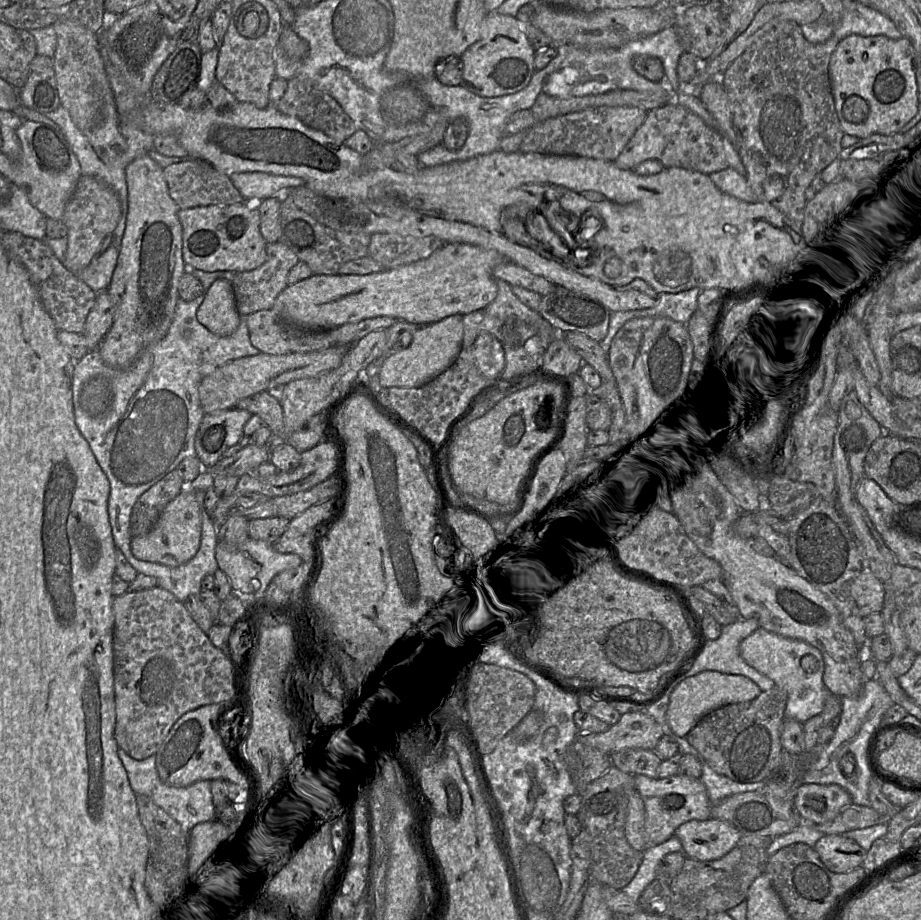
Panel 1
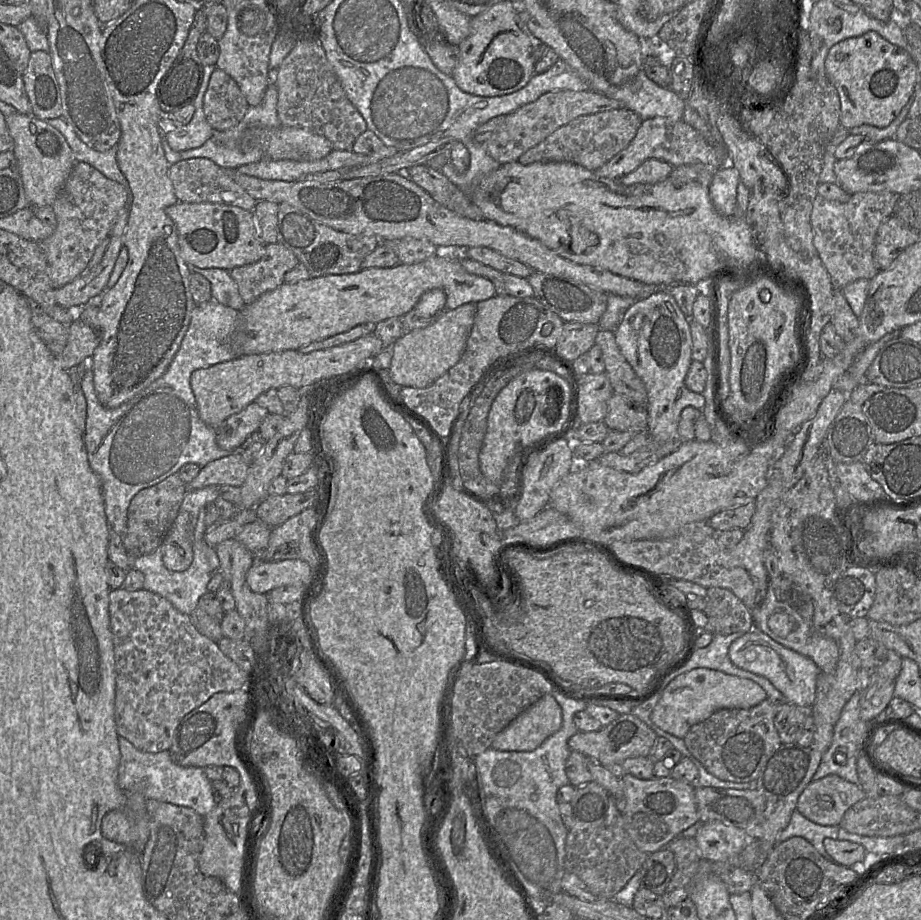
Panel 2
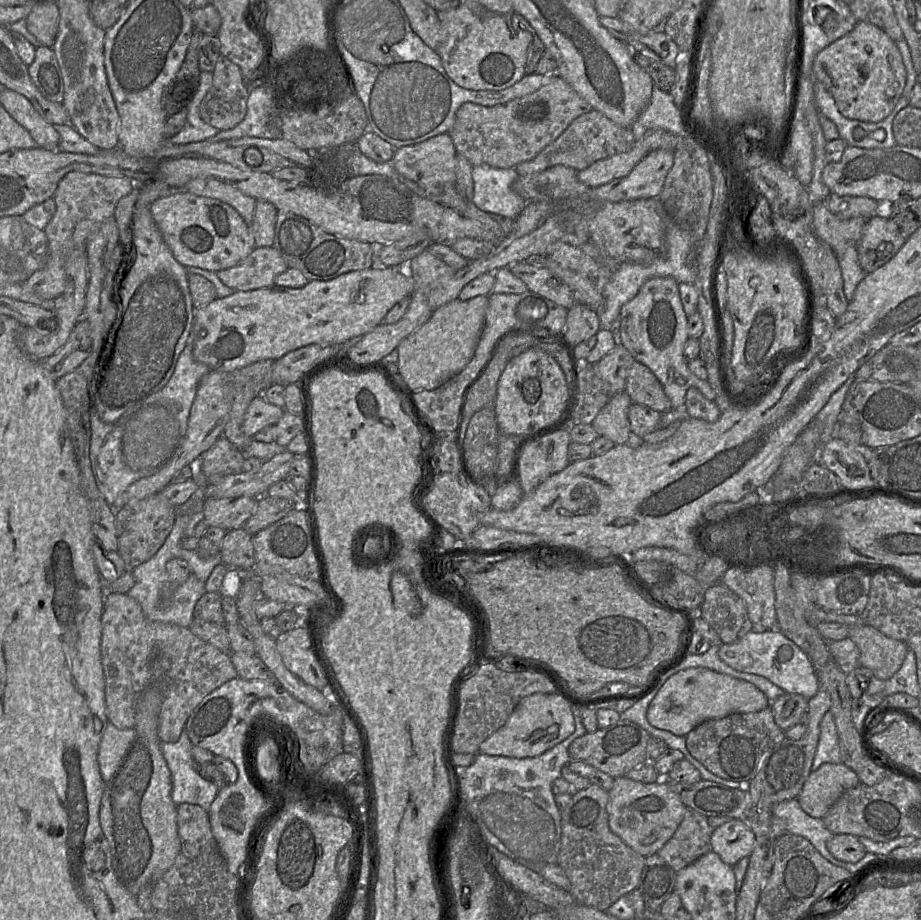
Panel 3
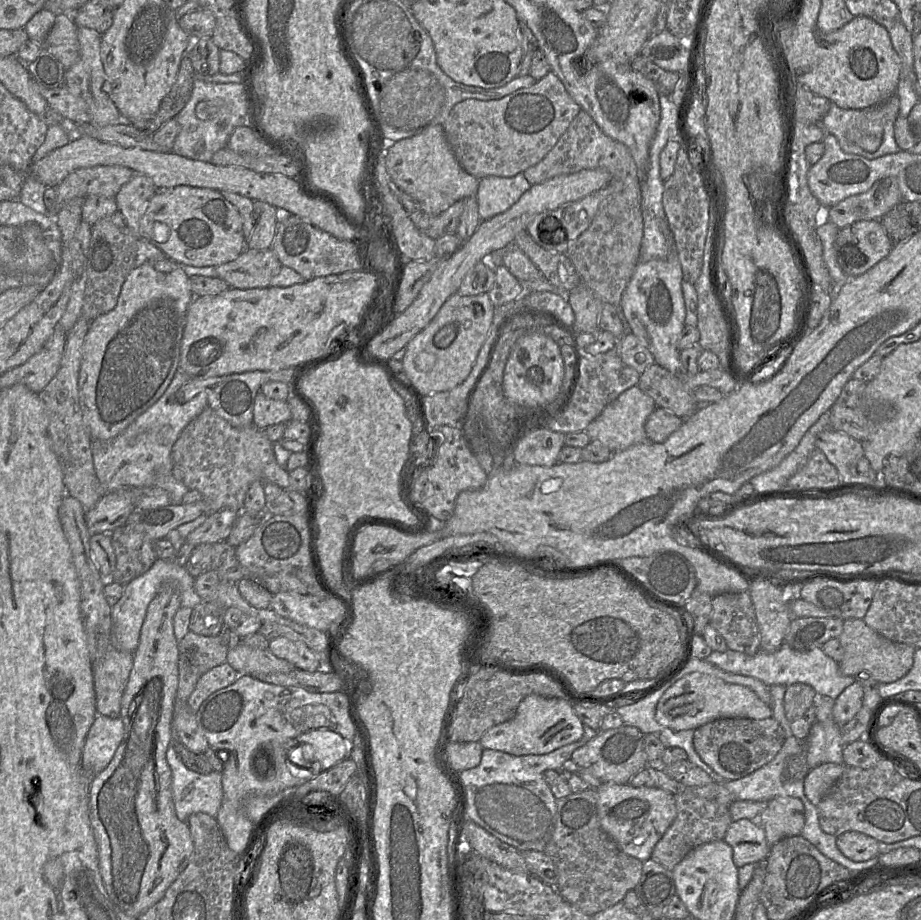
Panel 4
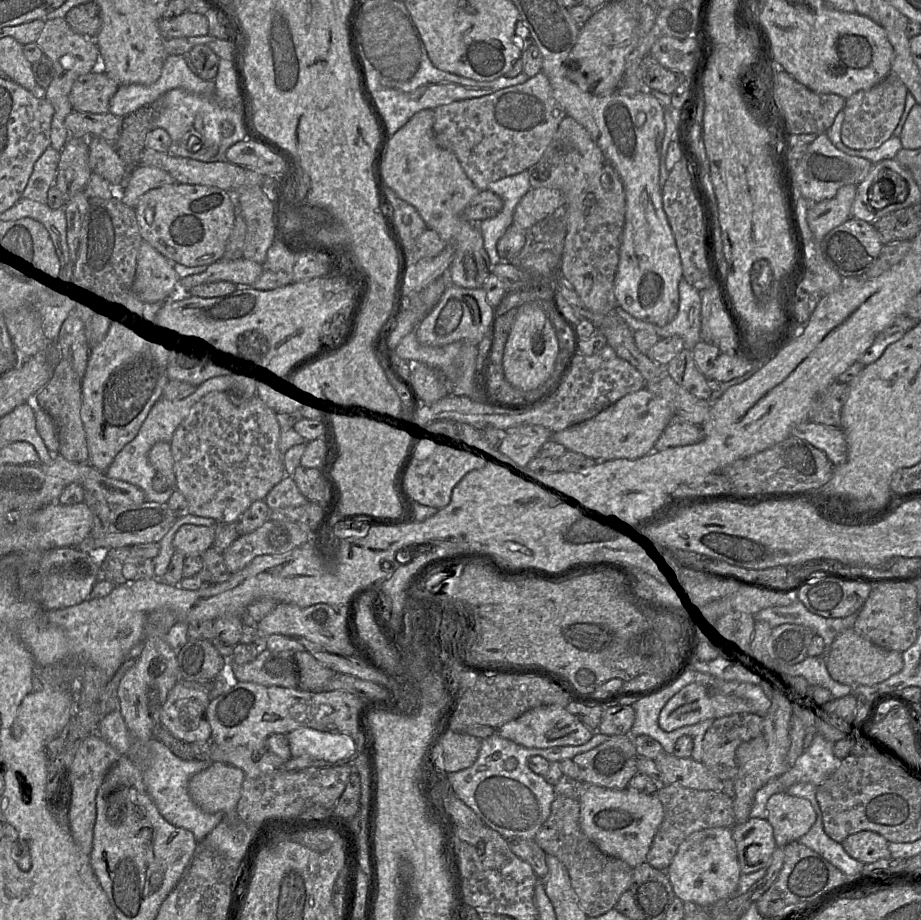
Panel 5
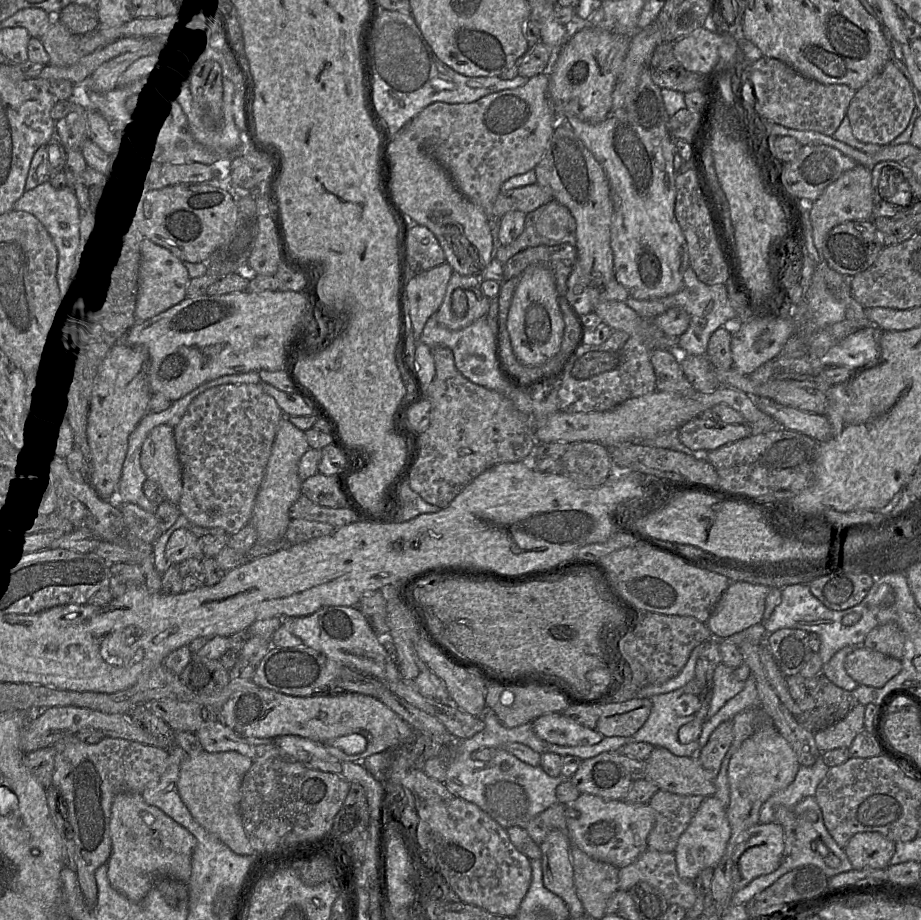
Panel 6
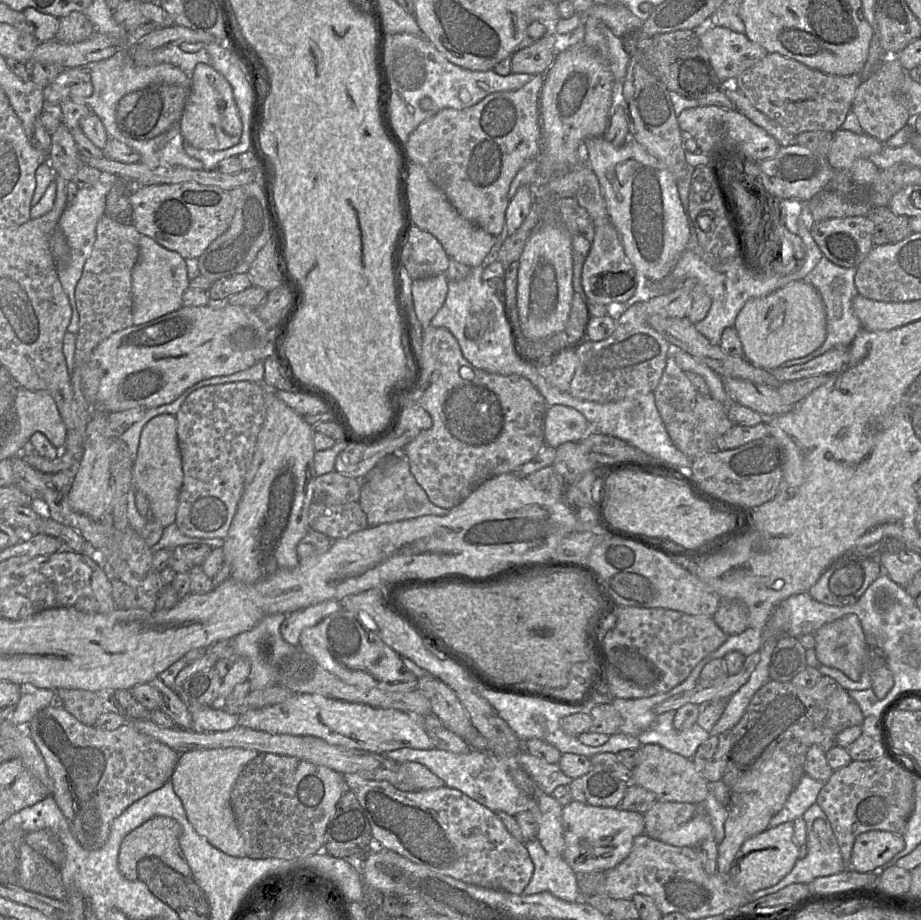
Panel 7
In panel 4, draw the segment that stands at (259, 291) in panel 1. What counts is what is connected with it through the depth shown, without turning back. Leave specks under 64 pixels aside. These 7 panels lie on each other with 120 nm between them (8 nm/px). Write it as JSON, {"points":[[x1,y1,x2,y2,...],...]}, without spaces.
{"points":[[246,248,235,260,216,266,217,277,232,288,252,289,270,286,271,279,280,271,282,264,272,248,257,250]]}

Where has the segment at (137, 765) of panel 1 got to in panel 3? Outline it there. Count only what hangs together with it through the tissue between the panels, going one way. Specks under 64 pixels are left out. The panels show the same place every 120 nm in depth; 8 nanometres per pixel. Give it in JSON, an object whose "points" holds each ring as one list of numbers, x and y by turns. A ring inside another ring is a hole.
{"points":[[108,722,98,749,98,764,103,782,108,782,115,773,135,733,133,728,118,729],[183,729,177,742,160,743,171,772,173,802,177,806,183,803,199,805,208,812,219,788,199,775,186,729]]}

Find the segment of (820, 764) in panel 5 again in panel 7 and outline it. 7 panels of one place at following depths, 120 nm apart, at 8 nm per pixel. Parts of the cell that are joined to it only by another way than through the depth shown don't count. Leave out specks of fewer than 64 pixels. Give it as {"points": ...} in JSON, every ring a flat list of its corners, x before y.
{"points":[[805,774,789,794,783,808,771,818,768,828,802,817,805,811,817,802,824,784]]}

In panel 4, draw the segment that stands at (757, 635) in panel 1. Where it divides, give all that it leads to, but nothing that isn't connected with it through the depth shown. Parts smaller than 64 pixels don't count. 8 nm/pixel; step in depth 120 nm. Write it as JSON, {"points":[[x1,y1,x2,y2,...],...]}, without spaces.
{"points":[[784,642,777,651,772,653,760,649,755,655,750,656,728,649,725,652,712,651,705,660,726,672,754,677,769,686,805,683,812,686,818,696,829,696,832,699,856,681,855,676,842,674,838,663,826,655,822,647,797,651]]}

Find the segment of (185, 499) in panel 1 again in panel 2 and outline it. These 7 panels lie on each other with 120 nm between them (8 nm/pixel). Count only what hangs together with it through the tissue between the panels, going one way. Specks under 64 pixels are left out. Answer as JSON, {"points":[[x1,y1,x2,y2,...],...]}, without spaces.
{"points":[[179,510,177,517,162,540,163,563,171,571,187,570,193,560,193,529,190,514]]}

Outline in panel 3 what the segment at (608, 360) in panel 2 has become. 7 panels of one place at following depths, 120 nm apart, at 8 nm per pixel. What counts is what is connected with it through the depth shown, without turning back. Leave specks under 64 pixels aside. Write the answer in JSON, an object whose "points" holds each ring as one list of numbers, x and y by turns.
{"points":[[634,362,626,378,624,391,634,404,660,413,671,411,671,403,656,376,645,365]]}

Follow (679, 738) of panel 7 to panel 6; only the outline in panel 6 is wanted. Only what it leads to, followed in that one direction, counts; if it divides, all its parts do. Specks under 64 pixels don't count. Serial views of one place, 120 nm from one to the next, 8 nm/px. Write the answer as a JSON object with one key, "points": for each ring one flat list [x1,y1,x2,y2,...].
{"points":[[683,686,669,693,650,697,651,713,644,725,633,735,634,740,663,747,675,756,697,756,701,748,698,740,688,744,682,744,678,740,679,729,695,719,695,715,681,717,675,713,675,704,685,693]]}

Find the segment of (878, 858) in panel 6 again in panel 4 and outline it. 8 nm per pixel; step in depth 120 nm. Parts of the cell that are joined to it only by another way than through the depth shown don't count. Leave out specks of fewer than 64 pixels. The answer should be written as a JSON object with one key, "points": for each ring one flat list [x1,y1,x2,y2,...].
{"points":[[847,831,836,836,836,845,845,857,854,862,864,862,880,854,878,841,858,831]]}

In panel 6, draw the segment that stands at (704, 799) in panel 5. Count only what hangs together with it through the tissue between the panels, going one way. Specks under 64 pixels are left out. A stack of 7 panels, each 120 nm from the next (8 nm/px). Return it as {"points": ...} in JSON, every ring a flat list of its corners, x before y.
{"points":[[659,789,649,801,655,812,655,824,648,835,648,848,674,852,679,837,704,799,700,795,679,795]]}

